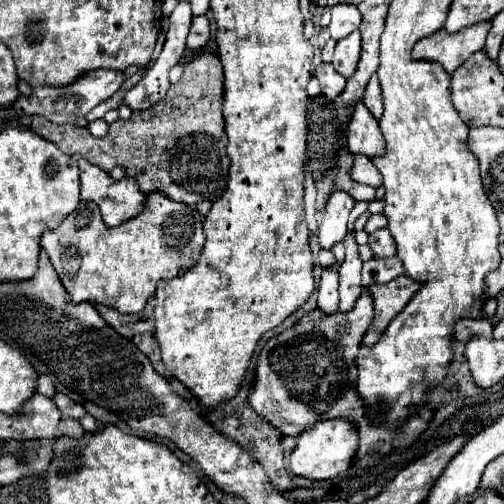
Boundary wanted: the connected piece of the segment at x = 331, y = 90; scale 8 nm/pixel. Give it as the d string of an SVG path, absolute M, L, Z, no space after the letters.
M321 63L315 69L315 77L321 83L321 93L329 99L335 99L337 95L341 95L343 87L345 87L345 77L341 77L331 63Z

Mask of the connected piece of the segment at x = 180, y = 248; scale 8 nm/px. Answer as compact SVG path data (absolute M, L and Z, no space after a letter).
M149 193L143 213L123 223L121 227L107 227L101 221L97 205L91 201L81 201L79 207L53 233L45 233L45 237L41 239L41 247L49 255L73 303L89 301L95 305L113 307L119 313L139 313L145 307L147 299L155 293L159 279L179 277L185 269L189 269L189 265L195 265L203 243L205 235L199 213L193 207L185 203L175 203L161 193Z

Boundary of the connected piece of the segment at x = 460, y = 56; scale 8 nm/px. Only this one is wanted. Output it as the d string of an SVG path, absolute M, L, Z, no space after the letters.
M491 21L469 25L457 33L447 33L445 29L423 37L413 47L415 61L433 61L443 65L451 75L459 65L463 65L475 51L485 47Z

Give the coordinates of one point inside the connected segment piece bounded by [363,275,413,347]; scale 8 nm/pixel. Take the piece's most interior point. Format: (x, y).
(389, 299)

